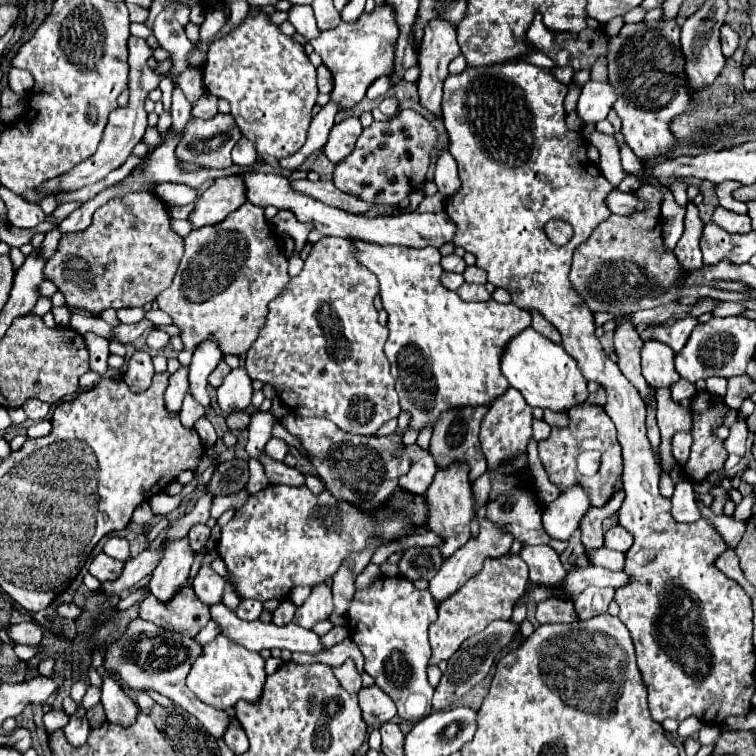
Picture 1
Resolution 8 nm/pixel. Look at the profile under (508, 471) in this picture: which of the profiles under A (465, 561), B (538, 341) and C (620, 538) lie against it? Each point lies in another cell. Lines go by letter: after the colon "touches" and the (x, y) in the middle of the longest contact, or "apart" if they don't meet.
A: touches (499, 529)
B: touches (523, 396)
C: apart

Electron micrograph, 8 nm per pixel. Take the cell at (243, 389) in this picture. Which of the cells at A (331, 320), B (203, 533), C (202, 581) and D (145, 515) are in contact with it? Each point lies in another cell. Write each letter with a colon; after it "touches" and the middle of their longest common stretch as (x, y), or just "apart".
A: touches (247, 373)
B: apart
C: apart
D: apart

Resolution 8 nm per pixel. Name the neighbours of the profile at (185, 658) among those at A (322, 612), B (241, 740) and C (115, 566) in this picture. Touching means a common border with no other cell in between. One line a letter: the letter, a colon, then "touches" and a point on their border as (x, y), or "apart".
A: apart
B: touches (227, 728)
C: apart

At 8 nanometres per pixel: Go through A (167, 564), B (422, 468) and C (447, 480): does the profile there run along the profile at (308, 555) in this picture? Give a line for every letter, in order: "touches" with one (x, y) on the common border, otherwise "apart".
A: apart
B: touches (410, 492)
C: touches (428, 507)

